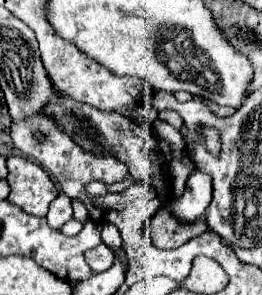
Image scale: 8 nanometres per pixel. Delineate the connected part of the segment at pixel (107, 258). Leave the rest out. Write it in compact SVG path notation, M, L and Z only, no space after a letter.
M100 243L98 247L86 251L86 261L92 273L100 273L100 271L106 271L114 263L114 253L104 243Z

